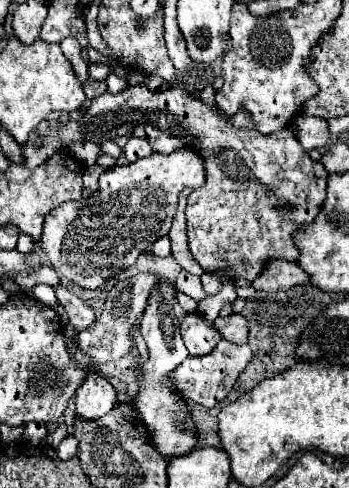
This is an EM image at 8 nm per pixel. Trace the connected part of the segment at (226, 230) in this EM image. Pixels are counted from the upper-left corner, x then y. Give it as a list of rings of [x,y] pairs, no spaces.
[[[185,82],[171,84],[163,92],[151,92],[143,84],[127,86],[119,94],[105,92],[103,100],[93,102],[87,110],[87,124],[83,122],[47,122],[43,120],[37,130],[29,136],[29,142],[23,146],[25,154],[25,166],[33,168],[45,162],[49,156],[57,154],[59,150],[67,148],[75,140],[89,140],[95,144],[101,144],[105,140],[115,140],[117,136],[125,136],[133,130],[133,118],[137,118],[137,124],[143,126],[149,144],[153,152],[159,154],[171,154],[173,150],[179,150],[181,146],[193,146],[201,158],[205,158],[205,186],[193,190],[187,204],[187,240],[189,240],[189,252],[199,262],[199,266],[205,272],[219,272],[225,276],[237,276],[245,280],[255,280],[269,258],[285,258],[289,262],[297,260],[297,248],[293,244],[293,232],[299,226],[311,224],[315,216],[321,210],[321,204],[325,202],[325,182],[327,172],[319,162],[313,162],[309,154],[303,150],[303,146],[297,142],[293,132],[289,128],[263,136],[257,134],[257,130],[241,130],[229,122],[229,118],[213,108],[207,102],[201,102],[195,98]]]

